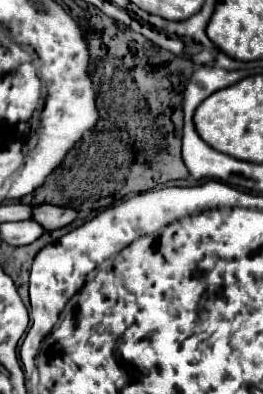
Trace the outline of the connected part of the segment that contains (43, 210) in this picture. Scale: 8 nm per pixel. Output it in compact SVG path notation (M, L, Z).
M42 204L34 208L34 220L46 226L46 230L56 230L72 224L78 218L78 212L74 208L66 206L52 206L52 204Z

